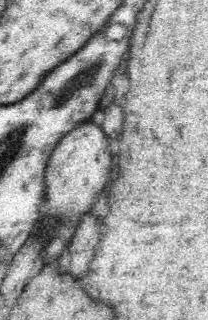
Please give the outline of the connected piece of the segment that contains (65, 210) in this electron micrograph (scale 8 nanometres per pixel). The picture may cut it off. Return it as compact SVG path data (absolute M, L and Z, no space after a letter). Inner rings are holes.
M110 102L104 109L102 124L96 124L91 118L76 124L56 142L48 164L45 167L47 191L45 196L48 204L48 214L61 214L63 223L55 232L54 237L61 237L69 241L73 230L67 230L73 222L79 222L79 212L86 213L95 203L96 194L105 191L106 182L110 176L112 166L112 152L110 152L110 137L118 136L124 122L124 110Z

